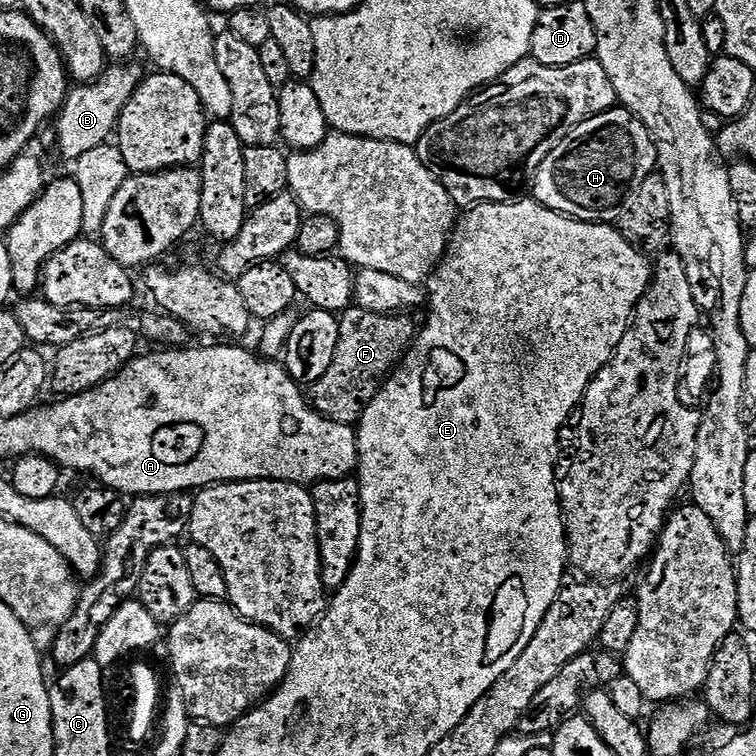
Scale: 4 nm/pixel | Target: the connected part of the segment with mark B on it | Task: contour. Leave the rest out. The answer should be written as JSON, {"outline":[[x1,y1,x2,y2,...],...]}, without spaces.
{"outline":[[110,66,96,80,75,85,65,95,54,125,56,124,58,148,69,162,74,162,86,152,103,145,113,135,121,110,125,108,141,79,142,72,134,66]]}

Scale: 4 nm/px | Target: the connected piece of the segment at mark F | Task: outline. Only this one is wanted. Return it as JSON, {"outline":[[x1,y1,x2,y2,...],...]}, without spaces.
{"outline":[[351,306,339,313,338,350,330,370,318,382,310,385,310,403,316,411,339,424,355,425,372,394,382,381,399,365,413,339,413,329,403,324,399,315,374,313]]}

